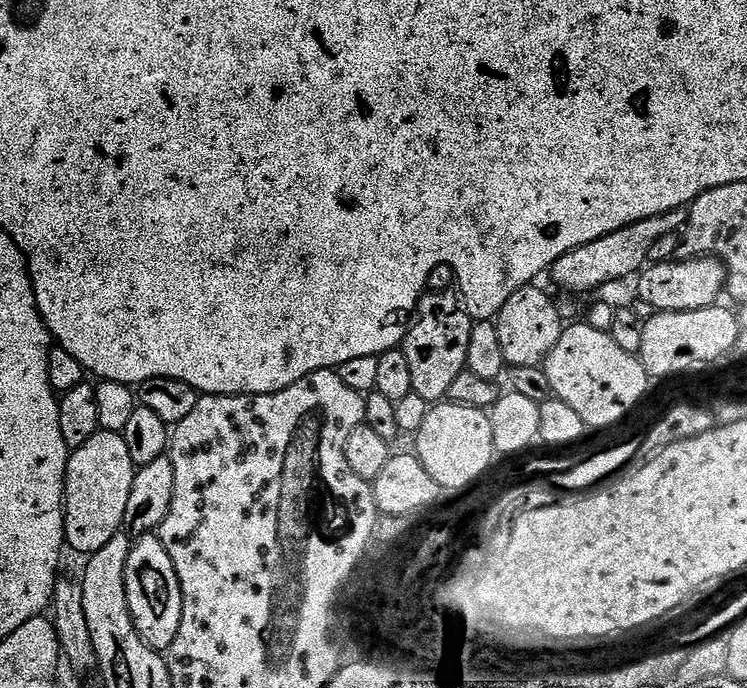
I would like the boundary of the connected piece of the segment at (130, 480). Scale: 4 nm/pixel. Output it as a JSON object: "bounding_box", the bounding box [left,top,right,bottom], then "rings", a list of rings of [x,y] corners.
{"bounding_box":[64,432,137,554],"rings":[[[96,432],[90,442],[69,455],[64,479],[64,538],[69,549],[93,554],[121,531],[137,471],[119,432]]]}

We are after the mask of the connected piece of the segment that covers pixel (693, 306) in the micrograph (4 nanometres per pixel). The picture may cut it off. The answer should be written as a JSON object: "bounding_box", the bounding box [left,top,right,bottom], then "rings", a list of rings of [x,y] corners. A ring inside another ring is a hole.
{"bounding_box":[638,256,728,313],"rings":[[[710,256],[701,258],[676,258],[661,264],[649,263],[639,273],[640,292],[638,299],[650,302],[653,313],[658,312],[697,312],[711,308],[716,300],[726,292],[728,270],[722,261]]]}

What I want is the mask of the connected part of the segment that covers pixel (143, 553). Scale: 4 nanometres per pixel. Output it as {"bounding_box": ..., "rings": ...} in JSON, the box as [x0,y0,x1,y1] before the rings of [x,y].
{"bounding_box":[125,535,182,650],"rings":[[[159,535],[139,537],[131,545],[125,566],[125,586],[129,614],[138,634],[152,649],[167,650],[182,622],[182,590],[174,562],[170,562],[170,554],[166,546],[162,546]]]}

